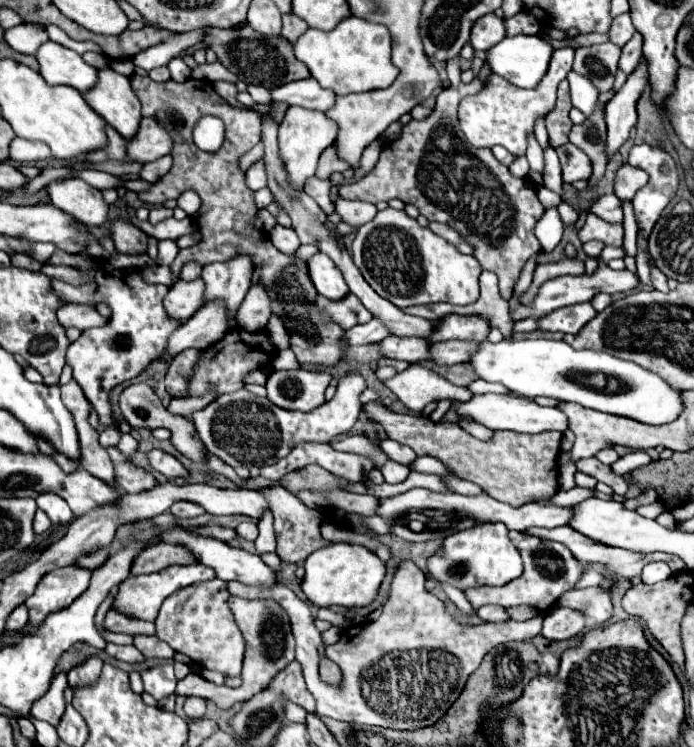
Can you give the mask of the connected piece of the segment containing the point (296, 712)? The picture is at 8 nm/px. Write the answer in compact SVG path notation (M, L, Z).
M290 701L285 702L284 717L286 721L305 724L306 715L307 713L302 707Z

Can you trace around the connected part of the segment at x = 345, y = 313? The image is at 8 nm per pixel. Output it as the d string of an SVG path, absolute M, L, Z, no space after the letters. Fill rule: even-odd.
M348 293L338 301L330 301L322 295L316 295L316 297L315 305L318 311L328 315L344 331L372 319L372 313L362 305L362 301L358 301L358 297L354 297L354 293Z

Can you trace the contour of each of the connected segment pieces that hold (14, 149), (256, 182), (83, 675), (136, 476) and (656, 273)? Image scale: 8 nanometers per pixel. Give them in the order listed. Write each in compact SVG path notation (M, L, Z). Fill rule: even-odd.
M16 137L10 143L12 161L24 163L24 161L40 161L40 159L48 159L48 157L50 157L48 145L42 145L38 141L22 141L20 137Z
M256 161L252 163L252 167L246 171L246 183L252 191L258 191L262 187L266 187L268 183L268 177L266 177L266 167L264 167L264 161Z
M88 655L82 665L76 665L68 671L68 683L92 683L98 679L98 673L102 669L102 661L96 655Z
M108 447L108 453L114 463L114 481L126 493L144 493L144 491L150 491L158 485L152 471L128 461L118 447Z
M652 267L652 285L654 285L654 289L658 289L662 293L670 291L668 283L666 283L666 275L660 269L656 269L656 267Z

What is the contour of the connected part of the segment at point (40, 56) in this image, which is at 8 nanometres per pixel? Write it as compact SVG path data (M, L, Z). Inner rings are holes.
M54 41L44 43L38 49L36 59L40 63L40 75L50 85L70 85L80 93L86 93L98 83L98 71L92 65Z

